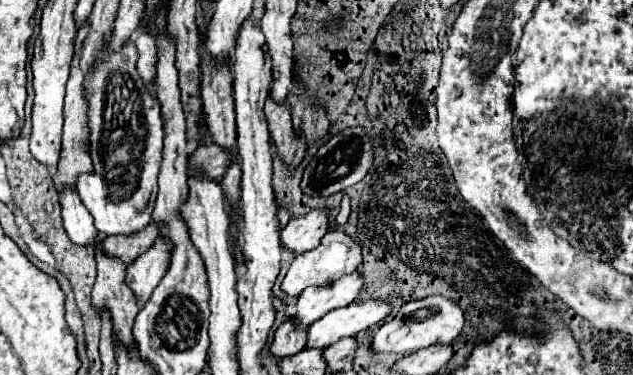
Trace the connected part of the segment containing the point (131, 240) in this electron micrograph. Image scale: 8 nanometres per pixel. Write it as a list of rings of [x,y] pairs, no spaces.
[[[150,221],[148,229],[144,229],[144,233],[132,233],[132,237],[106,237],[104,251],[112,257],[122,259],[128,265],[138,255],[142,255],[144,251],[148,251],[154,245],[154,241],[158,239],[158,233],[160,233],[160,229],[156,229],[156,225],[152,225],[152,221]]]

